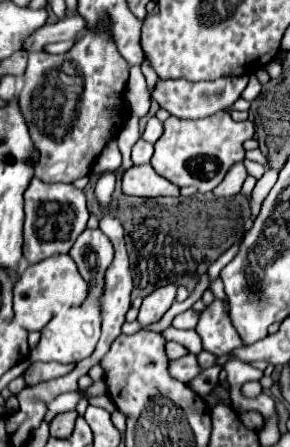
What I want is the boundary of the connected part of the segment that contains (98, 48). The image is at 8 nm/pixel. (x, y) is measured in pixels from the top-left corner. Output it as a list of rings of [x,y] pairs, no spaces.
[[[110,19],[82,33],[82,39],[62,55],[28,53],[28,67],[16,103],[38,151],[34,177],[48,183],[72,183],[86,177],[102,149],[118,137],[124,117],[124,91],[130,65],[122,59],[110,33]]]

